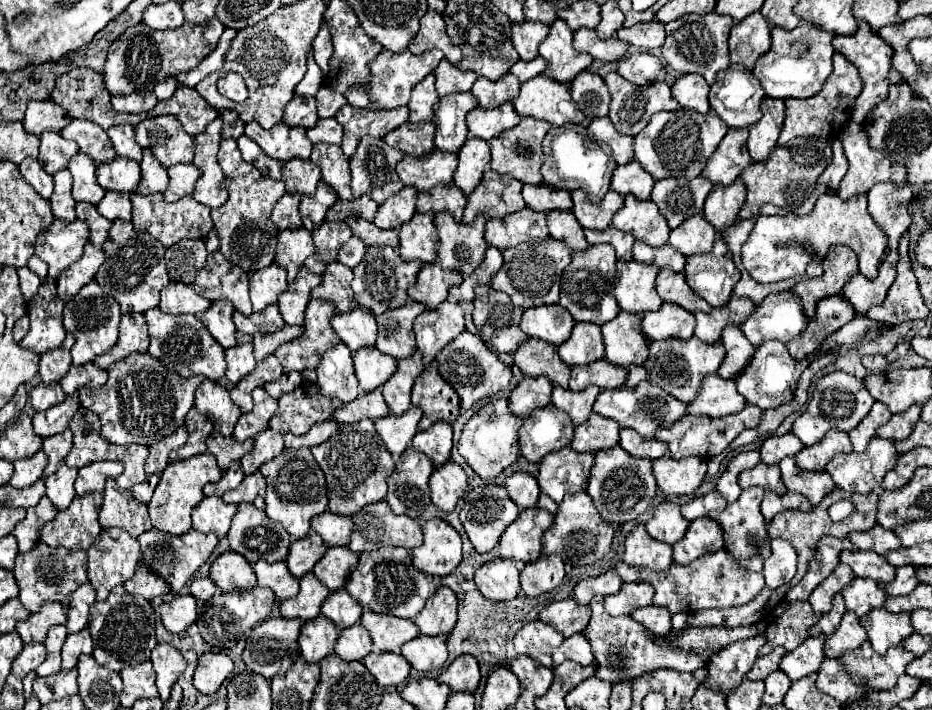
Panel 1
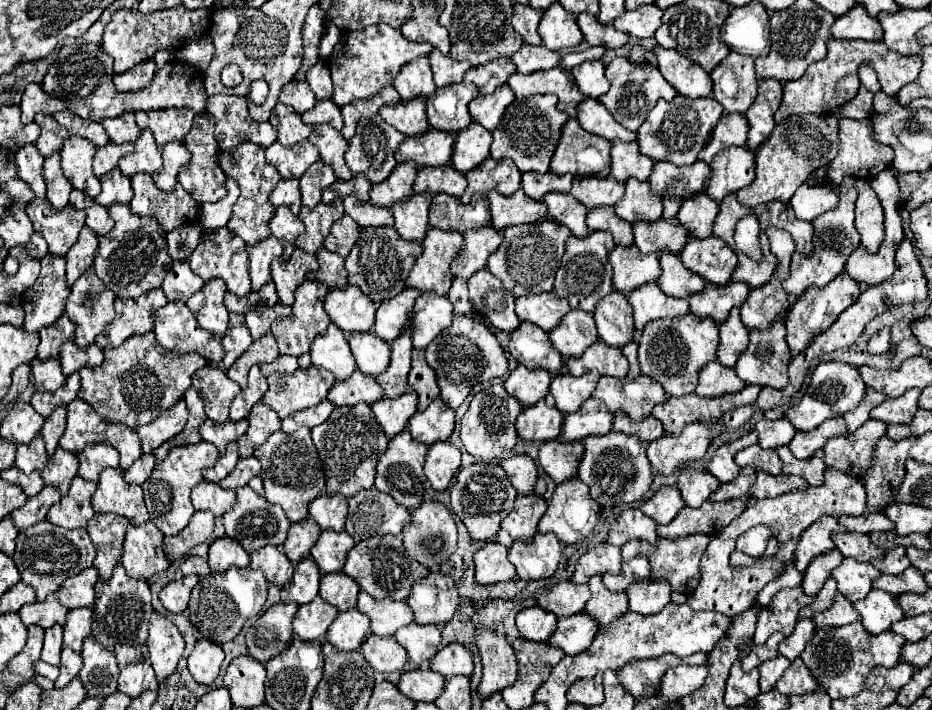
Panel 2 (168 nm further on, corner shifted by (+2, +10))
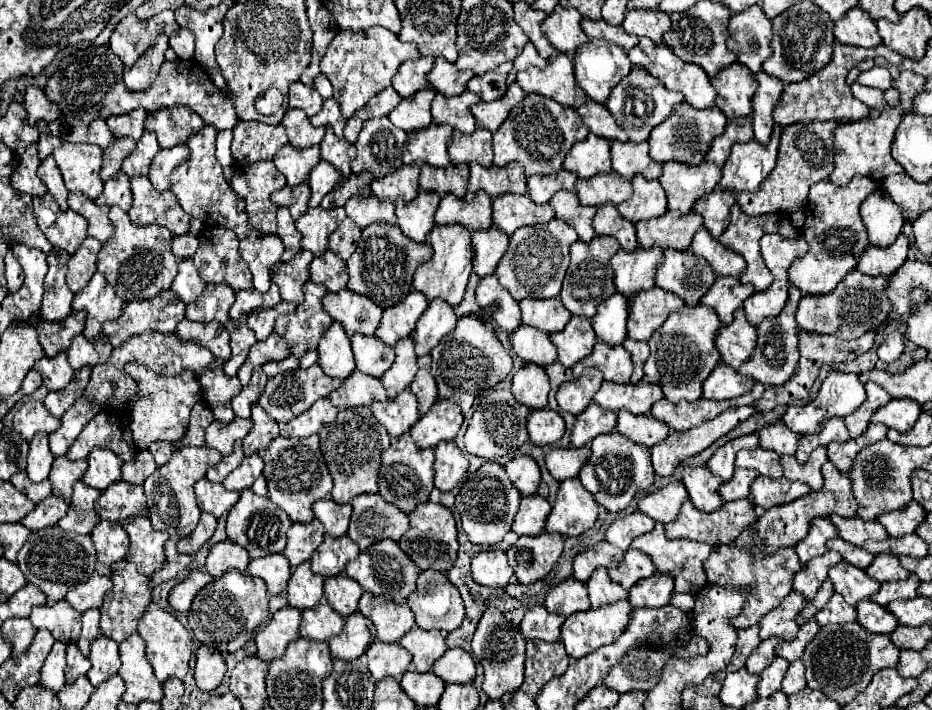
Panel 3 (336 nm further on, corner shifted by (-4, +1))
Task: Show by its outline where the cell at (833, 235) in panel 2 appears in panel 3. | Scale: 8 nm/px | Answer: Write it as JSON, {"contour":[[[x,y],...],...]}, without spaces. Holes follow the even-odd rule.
{"contour":[[[855,177],[849,185],[839,187],[829,181],[819,181],[809,191],[807,199],[807,219],[803,225],[803,237],[809,243],[809,251],[805,257],[799,257],[789,267],[791,285],[799,287],[803,295],[821,295],[831,293],[837,283],[857,265],[861,253],[869,245],[865,225],[859,215],[859,205],[877,189],[871,179]]]}

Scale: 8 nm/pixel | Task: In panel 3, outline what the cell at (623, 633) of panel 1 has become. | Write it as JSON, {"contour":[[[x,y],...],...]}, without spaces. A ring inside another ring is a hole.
{"contour":[[[599,567],[589,583],[587,583],[587,589],[589,589],[589,597],[591,597],[591,607],[601,607],[601,605],[611,605],[615,601],[623,601],[627,599],[627,591],[623,587],[619,587],[617,583],[613,583],[609,577],[607,577],[607,569]]]}

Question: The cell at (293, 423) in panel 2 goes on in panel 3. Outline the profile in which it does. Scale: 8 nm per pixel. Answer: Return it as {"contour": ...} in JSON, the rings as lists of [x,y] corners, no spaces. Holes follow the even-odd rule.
{"contour":[[[319,399],[313,407],[309,407],[303,415],[279,423],[283,437],[309,437],[313,433],[319,433],[323,425],[333,423],[337,417],[337,409],[331,405],[329,399]]]}

